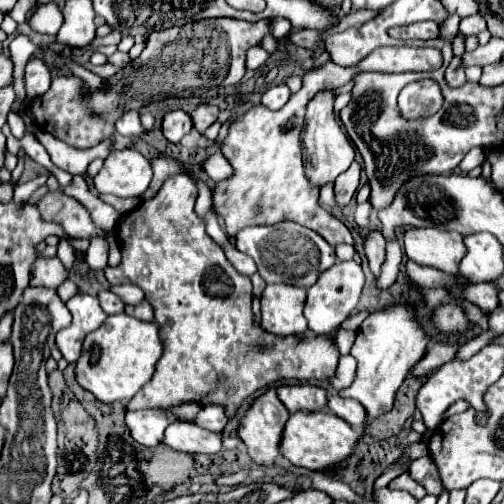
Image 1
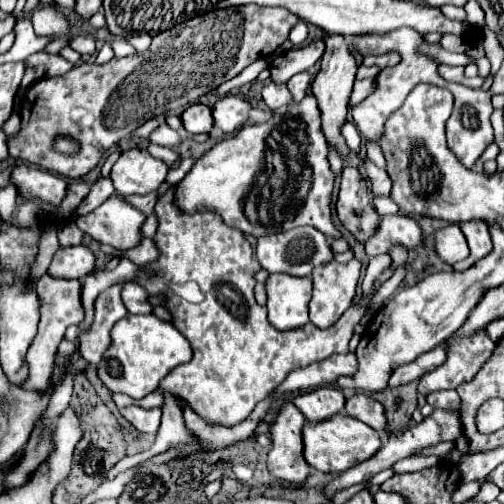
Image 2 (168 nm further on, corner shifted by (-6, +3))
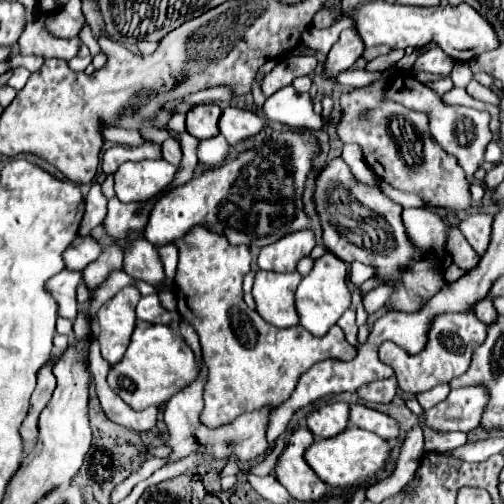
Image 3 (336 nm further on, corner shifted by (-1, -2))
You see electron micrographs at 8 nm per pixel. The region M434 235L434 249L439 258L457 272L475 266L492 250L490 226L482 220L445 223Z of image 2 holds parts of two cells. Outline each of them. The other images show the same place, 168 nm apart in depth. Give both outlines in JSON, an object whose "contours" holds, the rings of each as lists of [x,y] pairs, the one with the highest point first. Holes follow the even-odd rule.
{"contours":[[[[482,220],[461,222],[460,229],[467,240],[470,255],[467,256],[467,259],[454,263],[452,267],[457,272],[466,271],[468,267],[475,266],[475,263],[478,263],[479,259],[490,254],[492,250],[490,226],[487,222],[483,222]]],[[[445,223],[434,235],[434,249],[443,262],[453,266],[454,263],[461,262],[470,255],[470,249],[465,235],[461,232],[460,224]]]]}

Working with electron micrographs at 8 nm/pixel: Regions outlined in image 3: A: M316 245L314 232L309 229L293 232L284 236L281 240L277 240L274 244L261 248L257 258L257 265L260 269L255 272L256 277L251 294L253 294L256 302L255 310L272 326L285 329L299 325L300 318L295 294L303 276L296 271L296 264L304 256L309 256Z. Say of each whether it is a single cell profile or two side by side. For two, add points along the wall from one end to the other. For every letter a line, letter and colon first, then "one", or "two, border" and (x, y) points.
A: two, border (260, 269), (275, 272), (296, 271)

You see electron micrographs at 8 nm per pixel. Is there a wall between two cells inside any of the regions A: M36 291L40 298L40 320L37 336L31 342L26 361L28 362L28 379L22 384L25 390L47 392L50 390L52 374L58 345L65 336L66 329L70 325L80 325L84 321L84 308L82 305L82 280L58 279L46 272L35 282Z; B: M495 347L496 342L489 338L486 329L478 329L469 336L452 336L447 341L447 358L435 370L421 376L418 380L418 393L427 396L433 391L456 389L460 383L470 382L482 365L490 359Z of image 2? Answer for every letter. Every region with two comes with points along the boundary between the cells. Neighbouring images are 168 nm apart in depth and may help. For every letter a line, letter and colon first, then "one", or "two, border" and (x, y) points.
A: one
B: one

